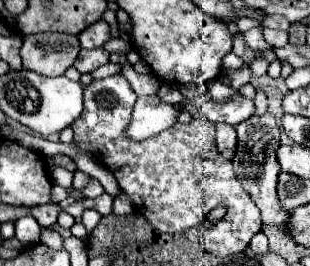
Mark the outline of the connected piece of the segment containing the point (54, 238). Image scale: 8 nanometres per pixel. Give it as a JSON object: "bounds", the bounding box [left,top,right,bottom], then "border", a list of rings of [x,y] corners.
{"bounds":[41,227,63,249],"border":[[[41,227],[41,243],[49,245],[49,247],[55,247],[55,249],[63,247],[63,239],[53,227]]]}

